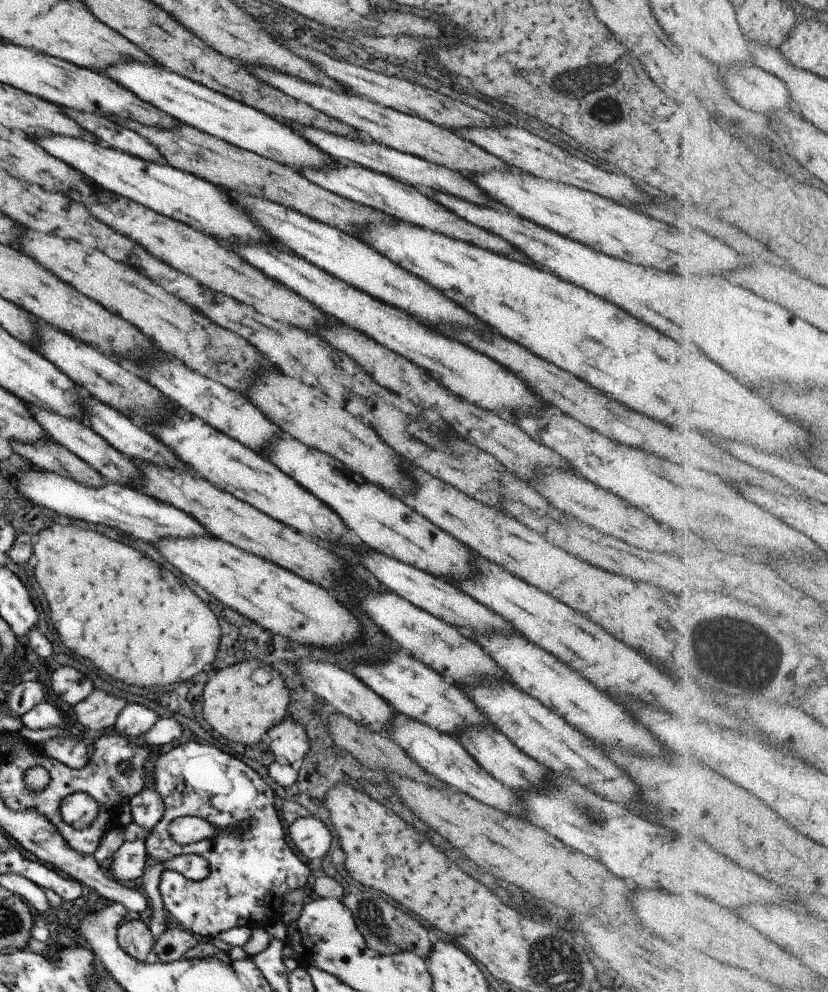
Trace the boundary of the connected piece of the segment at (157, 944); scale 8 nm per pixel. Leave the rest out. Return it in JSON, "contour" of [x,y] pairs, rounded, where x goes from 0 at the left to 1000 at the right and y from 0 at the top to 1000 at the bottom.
{"contour":[[[204,933],[186,948],[185,958],[192,971],[205,971],[219,967],[242,948],[242,943],[233,942],[219,933]]]}

